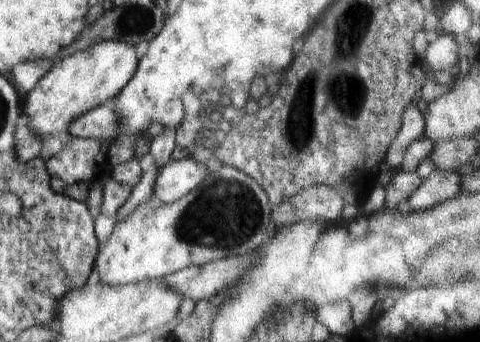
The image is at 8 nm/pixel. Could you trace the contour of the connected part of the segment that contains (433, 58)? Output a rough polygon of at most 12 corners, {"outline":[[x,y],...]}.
{"outline":[[438,32],[425,59],[434,71],[452,70],[462,48],[452,35]]}

